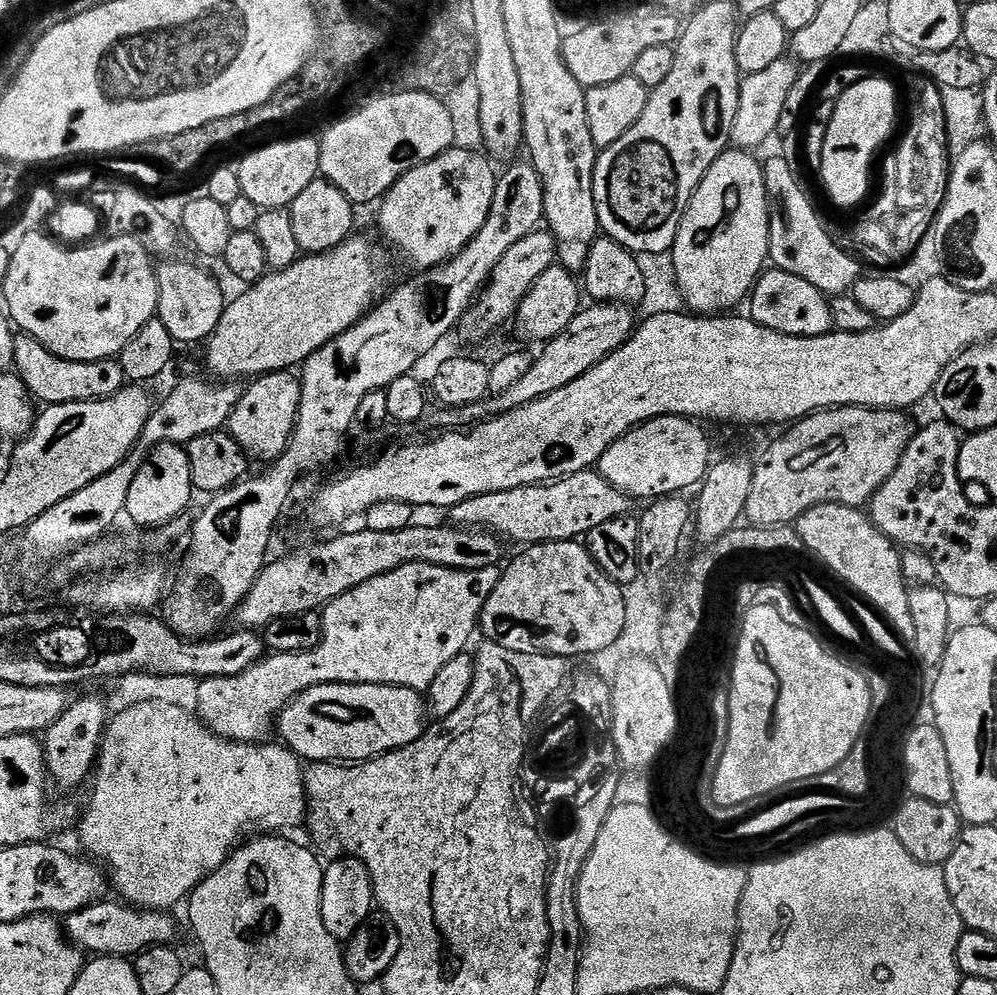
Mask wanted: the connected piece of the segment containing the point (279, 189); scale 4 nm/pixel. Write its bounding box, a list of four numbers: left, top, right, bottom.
[236,136,320,210]

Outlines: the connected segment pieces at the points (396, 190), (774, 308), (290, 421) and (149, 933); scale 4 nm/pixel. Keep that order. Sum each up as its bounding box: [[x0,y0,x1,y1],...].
[[379,148,498,270],[750,267,833,336],[226,371,300,462],[66,902,176,958]]

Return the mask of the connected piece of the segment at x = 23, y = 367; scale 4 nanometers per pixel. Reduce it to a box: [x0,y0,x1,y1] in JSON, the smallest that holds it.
[12,334,125,405]

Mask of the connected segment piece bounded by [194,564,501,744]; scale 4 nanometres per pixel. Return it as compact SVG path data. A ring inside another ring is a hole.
M407 564L406 566L398 566L386 574L378 574L378 578L370 578L370 582L362 582L362 586L354 586L354 590L350 590L346 594L334 598L329 604L324 605L320 626L320 641L314 650L268 654L254 666L250 666L250 670L246 670L242 674L201 679L197 683L200 685L196 688L196 705L194 705L194 711L200 717L200 721L214 734L224 736L228 740L240 740L243 744L259 744L267 741L271 737L268 736L271 732L273 735L274 725L277 723L281 710L298 693L310 690L319 684L393 684L394 686L412 688L415 692L421 694L427 693L428 688L434 682L434 678L438 678L438 670L442 670L442 666L446 666L446 662L450 662L450 658L461 655L467 649L464 647L471 642L472 635L477 635L480 615L486 606L486 600L490 598L490 594L494 590L494 586L498 586L500 574L501 569L499 567L483 568L482 570L467 572L461 568L443 568L442 566L434 566L433 564Z

